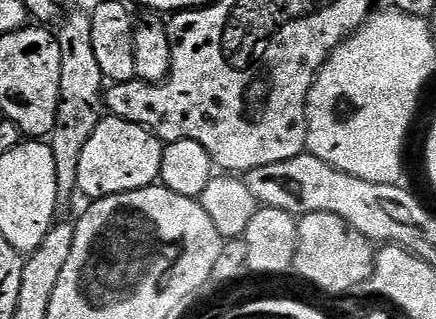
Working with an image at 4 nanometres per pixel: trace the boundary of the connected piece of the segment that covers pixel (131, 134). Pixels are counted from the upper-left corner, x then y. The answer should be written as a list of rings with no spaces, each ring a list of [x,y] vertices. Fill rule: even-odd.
[[[104,116],[97,131],[93,131],[93,135],[89,135],[89,143],[85,143],[85,151],[81,151],[81,163],[77,167],[78,192],[84,193],[87,199],[98,199],[125,191],[137,191],[156,184],[161,171],[163,146],[164,142],[153,136],[144,125],[129,123],[120,117]]]

